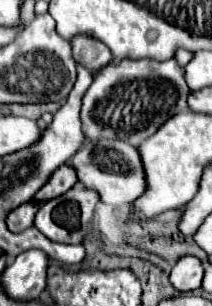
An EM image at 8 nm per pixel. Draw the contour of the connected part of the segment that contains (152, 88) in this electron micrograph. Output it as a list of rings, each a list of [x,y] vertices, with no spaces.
[[[124,59],[118,65],[110,63],[98,71],[94,83],[82,97],[80,121],[84,137],[88,141],[116,139],[138,147],[146,137],[152,137],[166,119],[188,109],[188,93],[190,89],[184,81],[182,67],[174,59]]]

